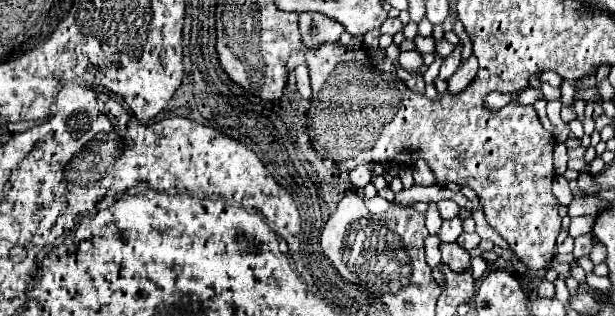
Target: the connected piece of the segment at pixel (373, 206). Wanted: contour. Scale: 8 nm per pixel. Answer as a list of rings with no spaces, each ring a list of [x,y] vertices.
[[[378,195],[373,198],[364,197],[364,203],[366,203],[368,211],[374,213],[374,215],[380,215],[380,213],[388,211],[392,205],[396,205],[396,201],[386,201],[386,199],[383,199]]]

